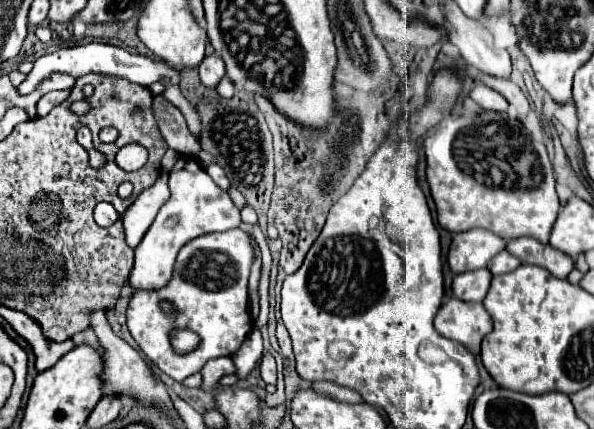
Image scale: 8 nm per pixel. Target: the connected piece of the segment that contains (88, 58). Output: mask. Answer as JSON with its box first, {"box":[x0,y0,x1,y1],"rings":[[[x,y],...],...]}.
{"box":[16,42,180,94],"rings":[[[92,42],[92,44],[86,44],[86,46],[76,46],[76,48],[62,48],[62,50],[56,50],[52,54],[46,54],[42,58],[38,58],[34,62],[34,68],[32,72],[28,74],[28,78],[16,88],[18,94],[30,94],[44,78],[48,78],[52,72],[64,72],[64,74],[70,74],[74,78],[80,78],[84,74],[90,74],[90,72],[98,72],[98,74],[106,74],[106,76],[120,76],[120,78],[126,78],[134,84],[140,84],[140,86],[150,86],[158,80],[174,80],[174,78],[180,78],[180,70],[168,66],[166,62],[162,60],[152,60],[148,56],[142,56],[142,54],[130,54],[126,52],[124,48],[118,48],[118,46],[110,46],[110,44],[98,44],[98,42]]]}

